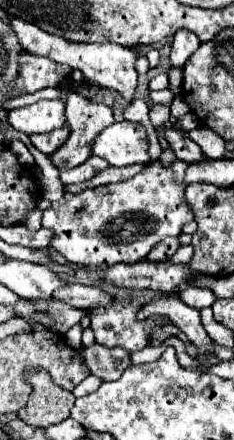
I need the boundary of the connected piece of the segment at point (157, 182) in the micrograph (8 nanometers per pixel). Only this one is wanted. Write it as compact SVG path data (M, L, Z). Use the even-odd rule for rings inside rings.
M159 160L155 164L145 166L137 176L117 182L111 186L101 186L101 188L91 188L81 194L69 194L59 202L53 202L49 210L43 212L43 228L51 228L55 232L55 238L51 246L61 252L67 262L73 262L77 266L91 266L97 270L105 270L113 264L125 262L125 264L135 264L143 260L151 248L155 248L163 238L167 236L179 236L181 228L193 220L193 210L189 208L185 200L185 164L183 160L175 160L171 166L163 166Z

